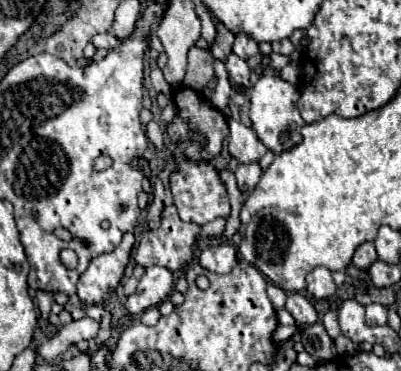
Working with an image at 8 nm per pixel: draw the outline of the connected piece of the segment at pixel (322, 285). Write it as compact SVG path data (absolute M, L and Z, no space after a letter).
M316 267L308 273L306 277L308 281L308 287L306 291L314 297L314 299L326 299L330 295L334 295L336 291L336 285L332 281L332 273L326 269L326 267Z

